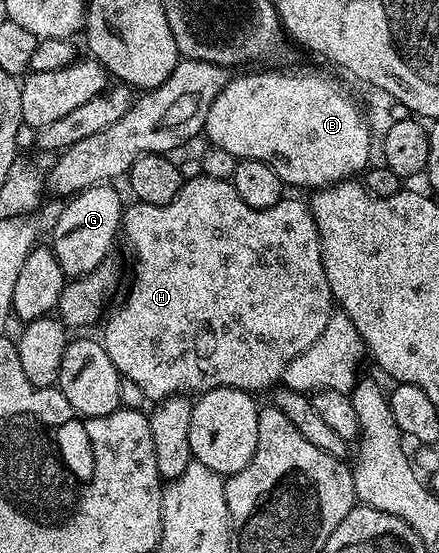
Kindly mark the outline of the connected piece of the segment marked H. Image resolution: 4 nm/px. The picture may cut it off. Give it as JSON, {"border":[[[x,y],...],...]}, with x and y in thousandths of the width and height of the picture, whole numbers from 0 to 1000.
{"border":[[[458,316],[451,324],[426,324],[415,333],[410,349],[383,371],[337,371],[335,367],[298,365],[280,380],[273,398],[273,425],[296,445],[305,459],[305,506],[296,512],[296,528],[287,542],[253,566],[239,571],[230,586],[232,606],[228,618],[232,629],[255,646],[255,660],[264,660],[269,676],[292,689],[310,689],[319,703],[328,703],[335,723],[367,725],[385,714],[412,714],[417,711],[458,711],[481,707],[494,700],[535,700],[549,707],[590,711],[608,700],[622,702],[636,691],[647,667],[692,631],[738,602],[738,588],[747,588],[754,570],[763,568],[765,550],[761,533],[747,515],[747,501],[733,470],[733,445],[724,427],[724,409],[704,373],[679,360],[645,356],[629,371],[610,378],[574,378],[574,371],[556,371],[547,363],[547,349],[538,349],[531,329],[513,324],[478,324],[472,316]]]}

